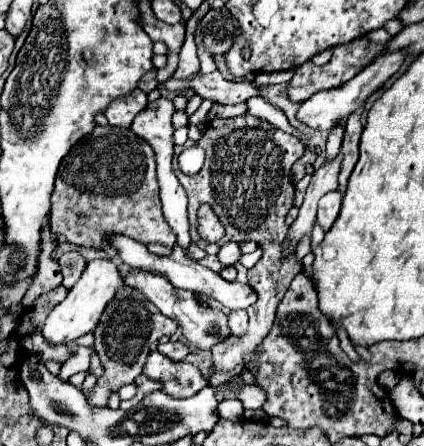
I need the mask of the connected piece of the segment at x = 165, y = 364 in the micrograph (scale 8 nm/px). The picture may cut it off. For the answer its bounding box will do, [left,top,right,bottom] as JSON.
[144,351,208,399]

